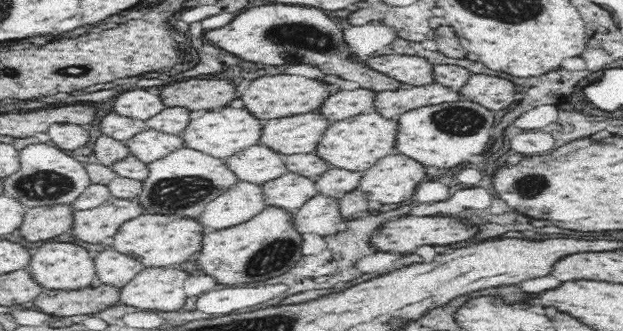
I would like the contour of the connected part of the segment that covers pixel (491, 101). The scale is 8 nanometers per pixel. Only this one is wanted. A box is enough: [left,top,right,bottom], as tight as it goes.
[460,73,523,112]

